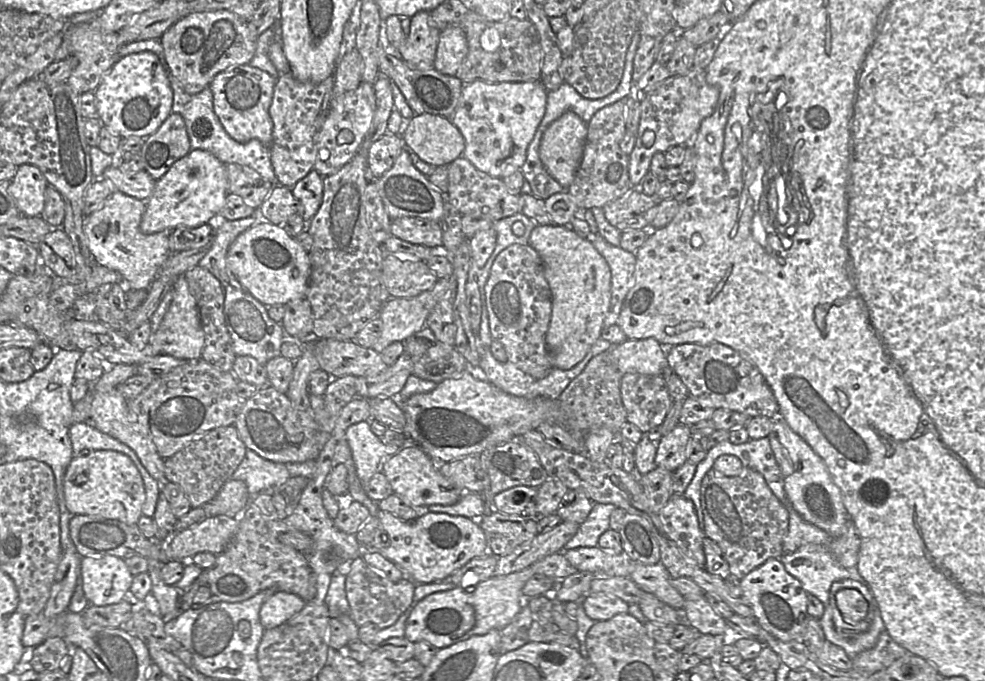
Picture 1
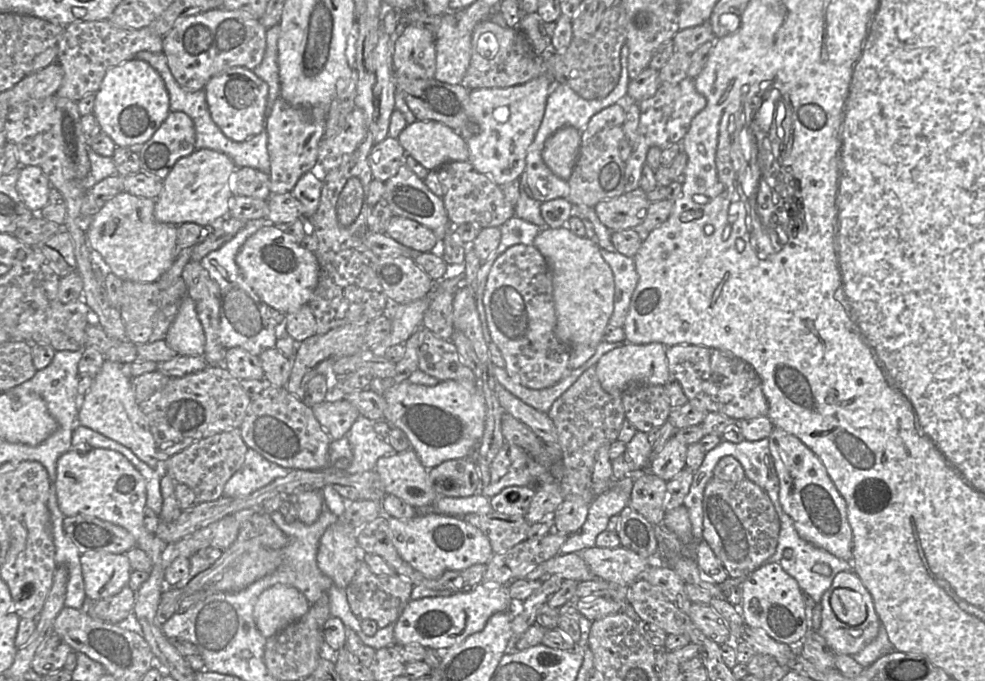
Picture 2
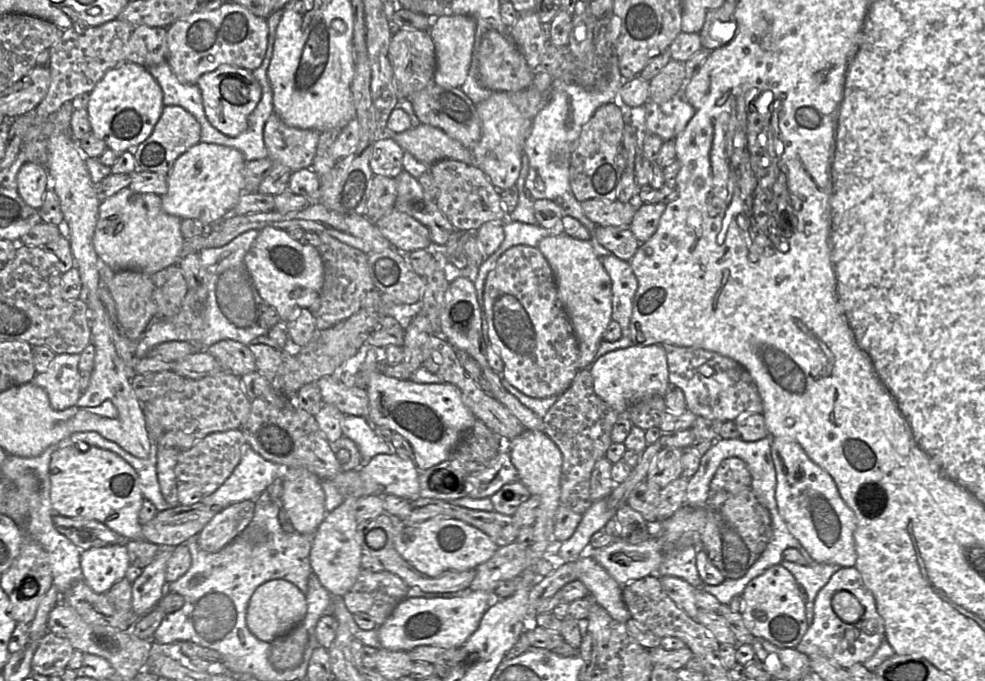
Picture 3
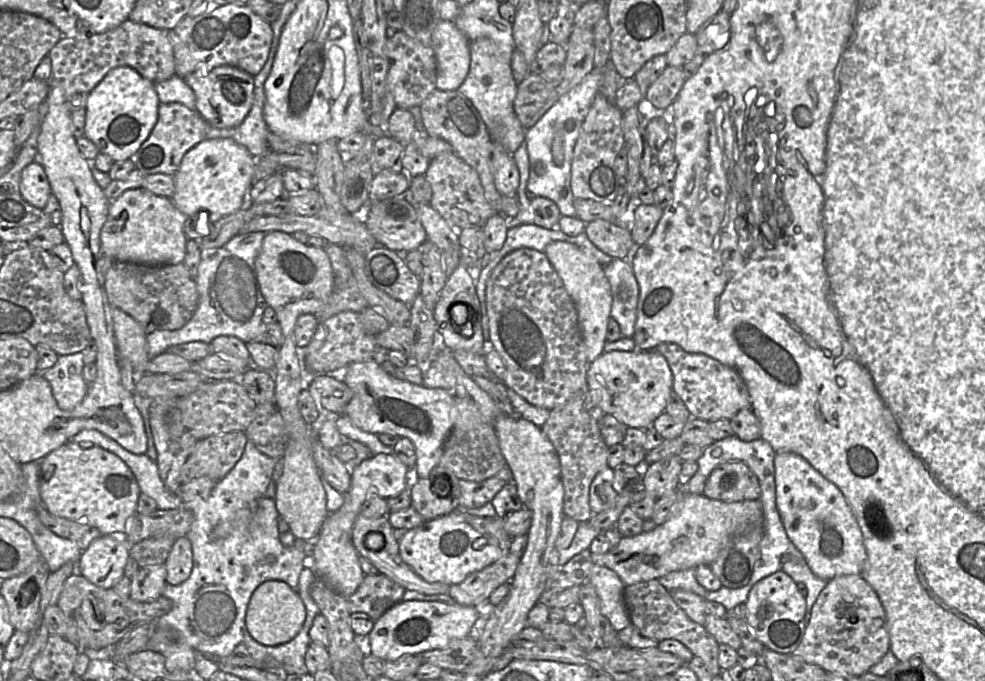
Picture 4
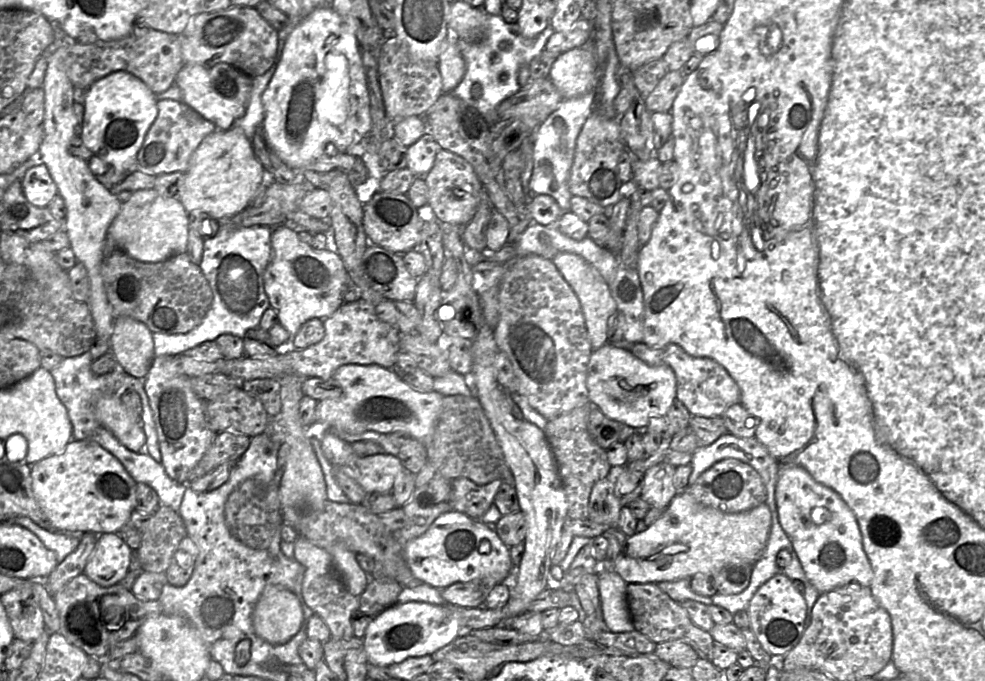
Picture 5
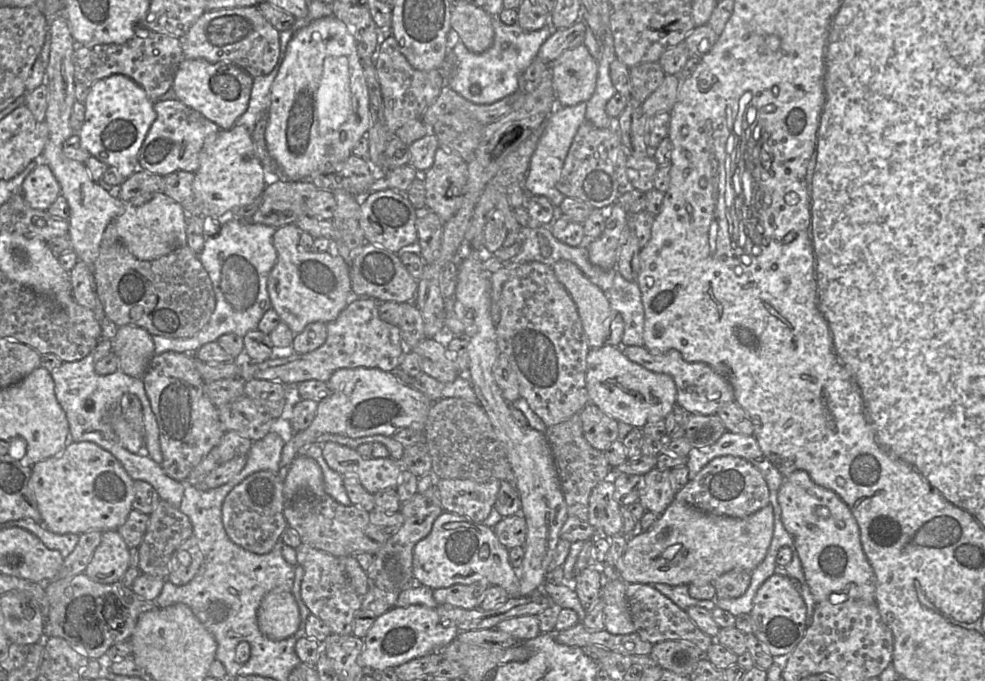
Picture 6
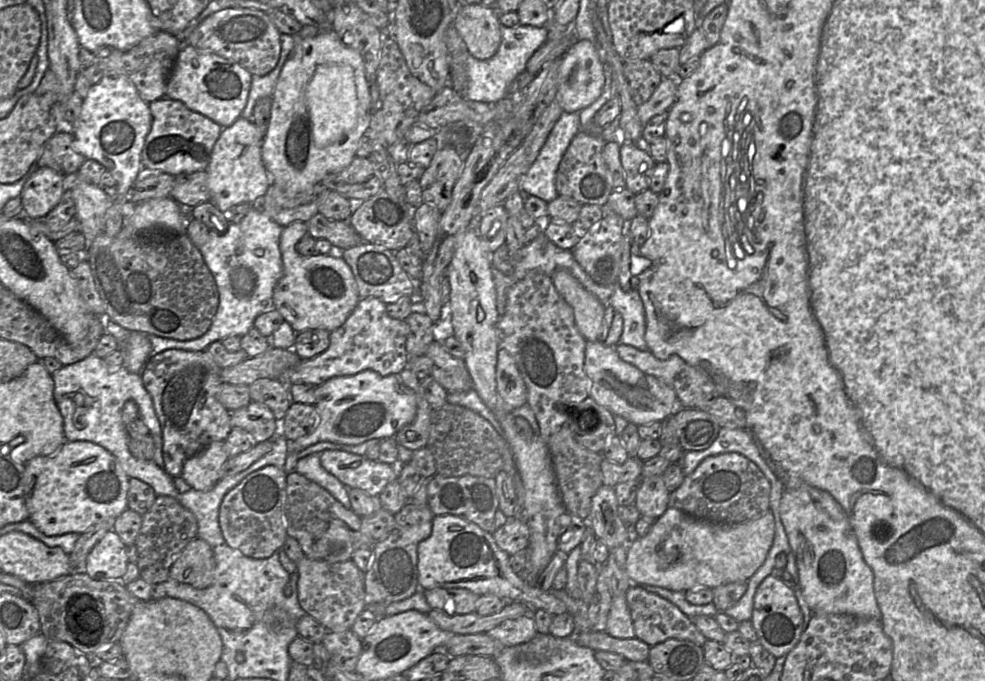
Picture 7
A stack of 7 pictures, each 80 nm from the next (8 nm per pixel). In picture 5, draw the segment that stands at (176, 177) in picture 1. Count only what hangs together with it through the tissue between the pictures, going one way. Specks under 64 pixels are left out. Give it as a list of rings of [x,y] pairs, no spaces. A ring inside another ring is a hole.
[[[240,127],[216,130],[192,153],[179,201],[187,213],[200,210],[215,219],[232,217],[248,207],[248,203],[263,181],[265,170],[254,154],[251,140]]]

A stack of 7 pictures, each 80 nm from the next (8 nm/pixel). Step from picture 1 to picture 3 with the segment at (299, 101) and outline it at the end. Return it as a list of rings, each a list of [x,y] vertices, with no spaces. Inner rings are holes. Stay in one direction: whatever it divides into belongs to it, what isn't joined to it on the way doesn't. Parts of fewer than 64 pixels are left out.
[[[272,113],[264,127],[264,144],[268,158],[272,162],[270,174],[261,182],[258,193],[278,195],[288,189],[291,175],[300,170],[307,169],[313,163],[320,132],[313,129],[299,129],[286,125],[276,113]]]

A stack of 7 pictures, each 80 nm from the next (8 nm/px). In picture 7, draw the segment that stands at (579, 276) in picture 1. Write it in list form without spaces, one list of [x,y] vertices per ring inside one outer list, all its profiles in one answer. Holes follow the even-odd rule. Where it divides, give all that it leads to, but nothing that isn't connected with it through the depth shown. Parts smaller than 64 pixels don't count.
[[[566,269],[555,270],[551,278],[557,292],[573,309],[580,334],[587,341],[599,341],[606,306]]]

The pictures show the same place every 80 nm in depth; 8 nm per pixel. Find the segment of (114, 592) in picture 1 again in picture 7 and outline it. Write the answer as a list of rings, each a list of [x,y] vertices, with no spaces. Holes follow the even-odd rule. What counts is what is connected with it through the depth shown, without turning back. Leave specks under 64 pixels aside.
[[[111,529],[89,553],[84,572],[94,580],[120,581],[128,563],[127,546]]]

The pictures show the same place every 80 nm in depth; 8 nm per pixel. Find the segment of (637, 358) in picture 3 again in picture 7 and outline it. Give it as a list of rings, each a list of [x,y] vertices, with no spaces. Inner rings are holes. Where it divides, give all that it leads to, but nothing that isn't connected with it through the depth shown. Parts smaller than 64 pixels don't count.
[[[587,341],[584,370],[589,382],[589,396],[613,415],[622,416],[637,426],[663,422],[677,408],[681,408],[678,407],[678,397],[671,386],[623,361],[615,346]]]

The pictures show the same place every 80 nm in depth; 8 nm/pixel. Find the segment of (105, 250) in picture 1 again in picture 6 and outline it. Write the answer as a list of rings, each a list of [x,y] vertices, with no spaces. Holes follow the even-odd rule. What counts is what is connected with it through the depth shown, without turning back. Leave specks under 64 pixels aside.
[[[163,193],[143,194],[123,202],[125,211],[113,221],[120,241],[137,259],[155,260],[187,245],[186,214],[182,204]]]

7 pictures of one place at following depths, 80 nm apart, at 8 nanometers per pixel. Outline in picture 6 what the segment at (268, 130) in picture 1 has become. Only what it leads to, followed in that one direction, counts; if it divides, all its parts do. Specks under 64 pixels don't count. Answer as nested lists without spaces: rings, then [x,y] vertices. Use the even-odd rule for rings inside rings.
[[[183,59],[175,74],[171,90],[184,105],[215,123],[220,130],[228,130],[247,110],[252,86],[253,78],[234,64]]]

